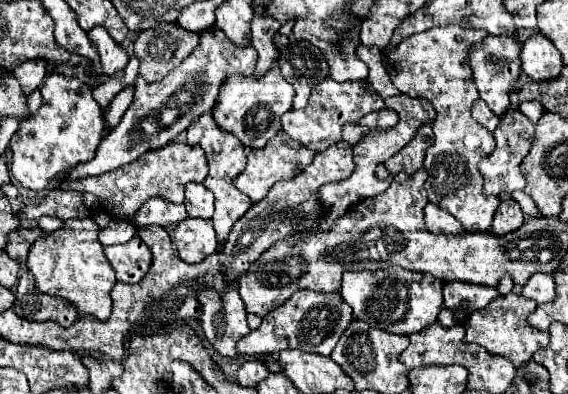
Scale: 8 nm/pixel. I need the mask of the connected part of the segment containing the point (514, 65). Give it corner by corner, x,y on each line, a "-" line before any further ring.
487,36
483,42
475,44
469,52
469,64
473,70
473,80
479,90
481,100
487,102
487,106
495,114
503,114
509,108
509,90
517,82
521,74
521,60
519,60
519,48
521,44
517,42
515,36

